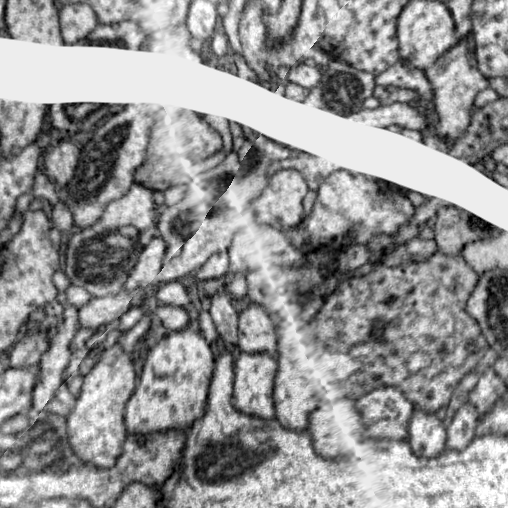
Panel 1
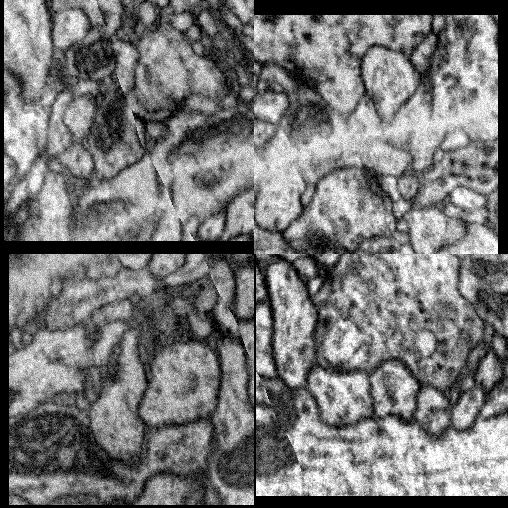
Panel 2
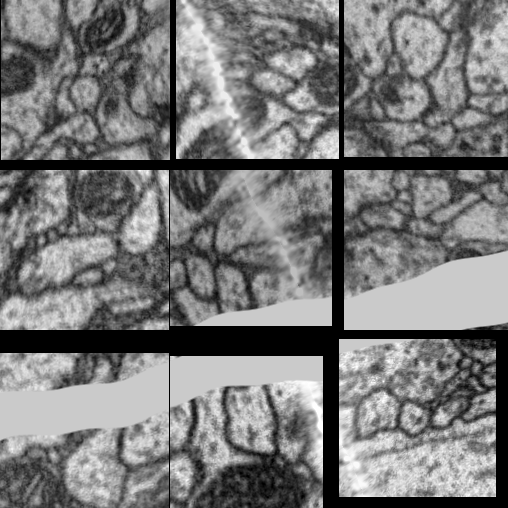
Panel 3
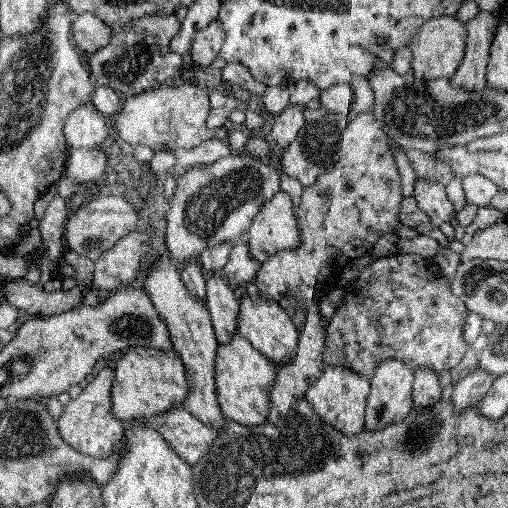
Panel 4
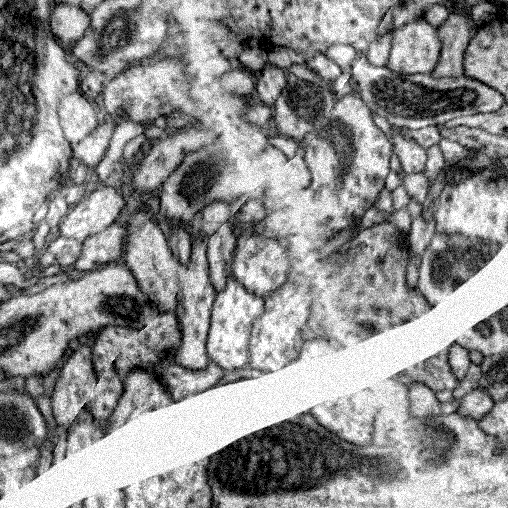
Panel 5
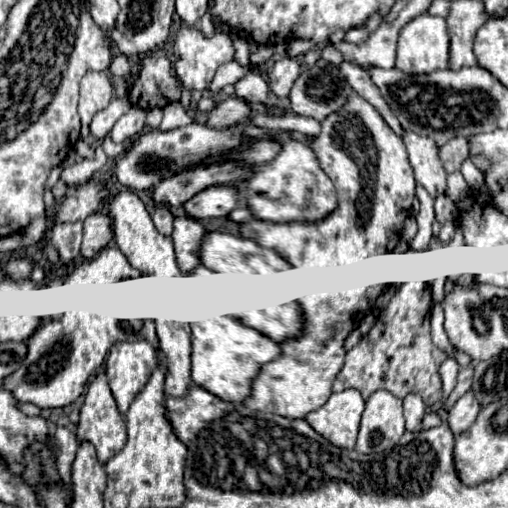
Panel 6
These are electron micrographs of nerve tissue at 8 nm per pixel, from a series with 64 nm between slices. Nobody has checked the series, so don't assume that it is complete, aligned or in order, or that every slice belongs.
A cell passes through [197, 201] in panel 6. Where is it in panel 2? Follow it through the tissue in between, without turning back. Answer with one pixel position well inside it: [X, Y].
[211, 231]

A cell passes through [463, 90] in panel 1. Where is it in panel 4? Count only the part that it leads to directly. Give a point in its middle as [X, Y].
[471, 74]

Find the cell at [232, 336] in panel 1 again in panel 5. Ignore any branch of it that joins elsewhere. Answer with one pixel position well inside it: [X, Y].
[181, 246]

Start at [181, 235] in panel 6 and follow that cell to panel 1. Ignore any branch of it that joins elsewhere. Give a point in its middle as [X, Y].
[256, 333]

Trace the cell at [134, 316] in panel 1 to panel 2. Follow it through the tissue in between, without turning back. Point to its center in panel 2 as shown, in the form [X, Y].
[115, 424]

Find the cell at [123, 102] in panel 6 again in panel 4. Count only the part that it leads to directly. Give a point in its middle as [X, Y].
[84, 167]

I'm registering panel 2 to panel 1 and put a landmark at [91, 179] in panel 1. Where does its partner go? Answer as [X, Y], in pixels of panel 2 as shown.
[104, 137]

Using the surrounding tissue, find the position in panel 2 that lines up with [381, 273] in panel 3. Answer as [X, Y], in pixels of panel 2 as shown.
[390, 277]

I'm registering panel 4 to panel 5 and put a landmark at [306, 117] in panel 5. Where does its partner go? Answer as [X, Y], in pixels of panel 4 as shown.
[316, 155]

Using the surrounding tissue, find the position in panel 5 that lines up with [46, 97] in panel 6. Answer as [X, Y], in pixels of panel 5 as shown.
[27, 126]

